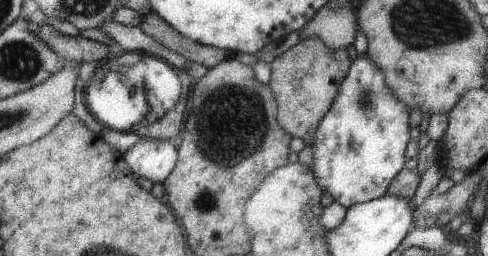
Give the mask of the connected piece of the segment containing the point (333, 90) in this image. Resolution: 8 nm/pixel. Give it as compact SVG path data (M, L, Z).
M299 38L298 43L277 55L270 63L270 77L268 87L276 99L276 119L279 125L293 137L299 137L305 145L314 143L314 134L318 122L325 116L339 90L339 85L348 74L349 56L345 49L330 49L318 38Z

